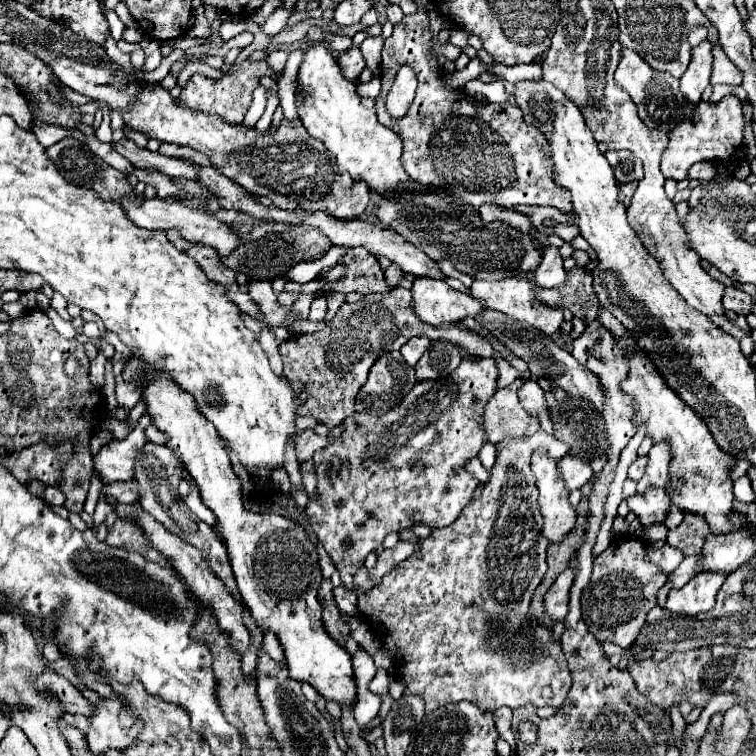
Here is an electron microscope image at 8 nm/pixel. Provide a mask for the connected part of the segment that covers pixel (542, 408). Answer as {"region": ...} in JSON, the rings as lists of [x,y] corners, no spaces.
{"region":[[[528,379],[528,381],[524,381],[524,385],[518,389],[518,397],[520,397],[522,407],[524,407],[530,415],[538,415],[538,417],[540,417],[540,427],[542,427],[546,433],[552,433],[550,419],[546,419],[546,397],[544,397],[542,387],[540,387],[536,381]]]}

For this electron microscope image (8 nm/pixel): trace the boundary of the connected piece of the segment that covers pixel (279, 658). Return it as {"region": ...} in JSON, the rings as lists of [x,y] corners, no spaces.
{"region":[[[266,631],[266,635],[264,635],[264,651],[266,651],[276,663],[280,663],[282,667],[286,667],[284,649],[282,649],[282,645],[278,643],[278,639],[276,639],[276,635],[274,635],[272,631]]]}

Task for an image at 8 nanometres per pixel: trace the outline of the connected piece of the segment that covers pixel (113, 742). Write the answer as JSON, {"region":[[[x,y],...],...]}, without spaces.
{"region":[[[102,699],[94,705],[94,713],[90,717],[90,727],[84,733],[88,749],[92,753],[106,753],[108,749],[124,749],[132,743],[132,737],[140,733],[142,723],[136,723],[132,729],[120,727],[120,711],[122,703],[116,699]]]}

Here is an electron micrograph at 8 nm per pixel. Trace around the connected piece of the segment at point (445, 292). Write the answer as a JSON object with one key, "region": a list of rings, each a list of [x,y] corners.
{"region":[[[414,279],[412,283],[412,311],[428,325],[456,323],[464,317],[482,313],[484,303],[452,289],[446,281]]]}

